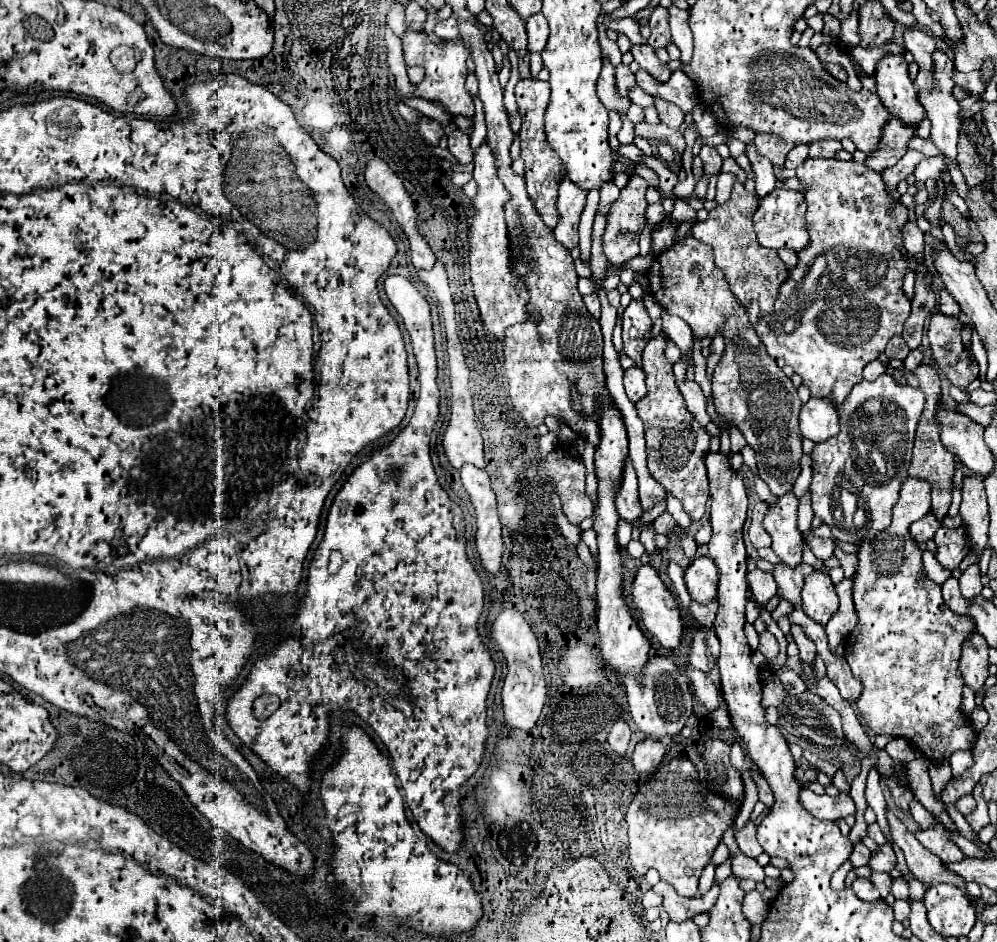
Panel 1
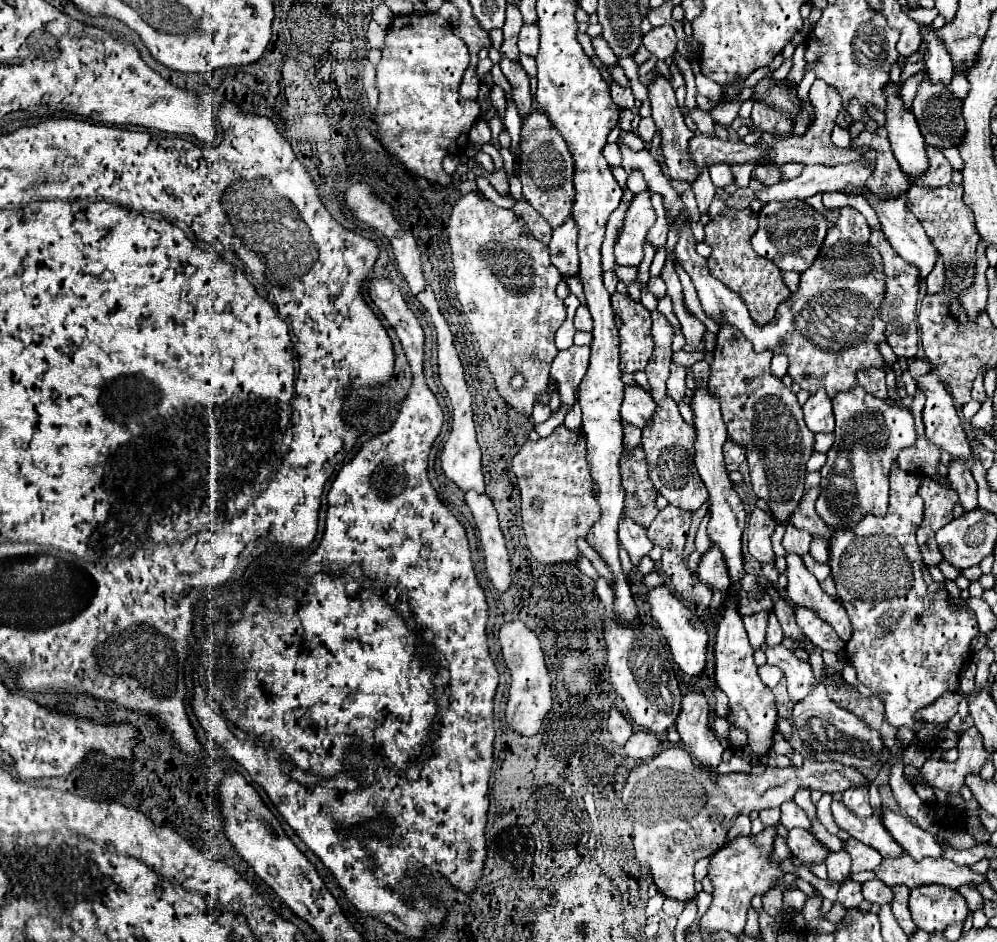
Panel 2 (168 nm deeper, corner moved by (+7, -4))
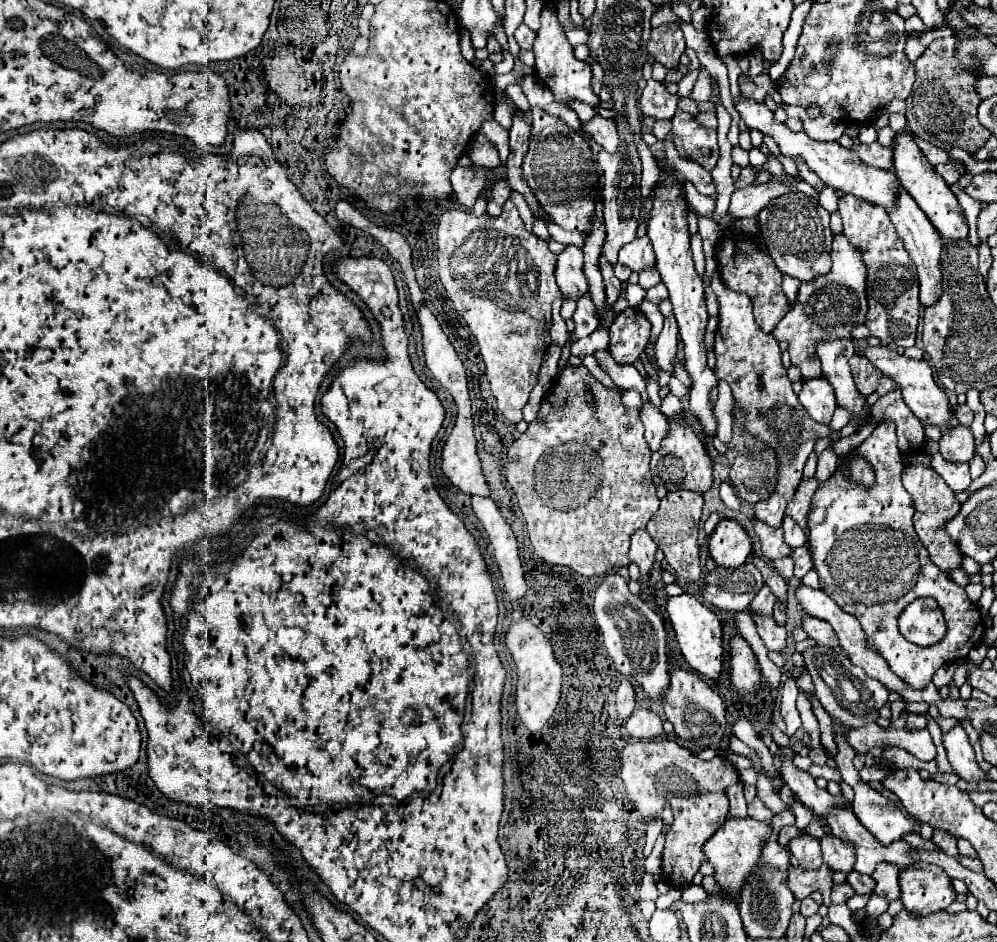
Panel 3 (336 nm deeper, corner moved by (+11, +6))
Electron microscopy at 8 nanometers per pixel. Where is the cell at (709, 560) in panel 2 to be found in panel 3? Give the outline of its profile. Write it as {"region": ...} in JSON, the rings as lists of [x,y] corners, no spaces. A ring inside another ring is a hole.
{"region":[[[731,519],[719,521],[709,537],[709,557],[719,567],[739,567],[751,553],[751,541],[745,529]]]}

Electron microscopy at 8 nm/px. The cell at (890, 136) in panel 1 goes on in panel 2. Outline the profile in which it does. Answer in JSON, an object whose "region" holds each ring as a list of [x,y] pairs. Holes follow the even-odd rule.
{"region":[[[867,151],[863,153],[867,163],[853,163],[853,165],[835,165],[835,167],[825,167],[825,165],[807,165],[803,169],[803,173],[787,183],[775,183],[771,187],[765,187],[761,191],[755,191],[755,197],[759,199],[761,205],[767,205],[771,201],[791,201],[791,199],[801,199],[805,201],[807,197],[813,197],[815,193],[823,193],[823,191],[839,191],[841,187],[845,187],[845,183],[851,183],[851,185],[861,185],[869,179],[869,175],[873,173],[873,167],[875,167],[875,151]]]}

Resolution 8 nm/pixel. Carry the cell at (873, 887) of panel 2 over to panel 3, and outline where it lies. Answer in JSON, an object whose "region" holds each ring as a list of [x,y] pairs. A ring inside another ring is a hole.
{"region":[[[851,871],[851,873],[847,875],[847,881],[849,881],[849,885],[855,889],[857,895],[871,895],[871,893],[873,893],[875,881],[873,881],[871,875],[861,875],[861,873],[857,873],[857,871]]]}

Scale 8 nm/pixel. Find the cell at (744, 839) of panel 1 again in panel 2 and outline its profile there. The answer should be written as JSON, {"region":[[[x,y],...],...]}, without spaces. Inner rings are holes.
{"region":[[[739,815],[739,817],[735,819],[735,823],[733,823],[733,827],[731,827],[729,833],[727,833],[727,841],[735,839],[735,837],[739,837],[739,835],[749,835],[749,833],[751,833],[751,819],[749,819],[747,815]]]}

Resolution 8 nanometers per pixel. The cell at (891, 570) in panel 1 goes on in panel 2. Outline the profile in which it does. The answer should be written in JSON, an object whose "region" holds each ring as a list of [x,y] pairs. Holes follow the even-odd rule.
{"region":[[[893,461],[893,467],[891,467],[891,473],[889,473],[889,483],[891,483],[891,493],[889,493],[889,511],[885,517],[875,517],[875,515],[865,515],[861,519],[861,523],[857,523],[855,529],[837,529],[831,539],[829,539],[829,567],[831,567],[831,577],[835,581],[835,589],[837,589],[837,599],[841,601],[841,605],[845,607],[849,619],[851,619],[851,625],[853,625],[853,637],[851,641],[845,645],[845,651],[847,651],[847,659],[851,661],[851,665],[857,669],[857,677],[859,681],[869,687],[869,689],[875,689],[881,693],[881,699],[885,703],[885,719],[887,723],[891,723],[893,727],[909,727],[913,731],[921,729],[923,723],[915,721],[915,713],[921,709],[921,707],[927,707],[931,705],[937,697],[941,697],[943,693],[947,691],[957,691],[959,689],[959,671],[963,667],[963,663],[967,661],[967,655],[971,655],[971,639],[979,633],[979,627],[977,627],[977,617],[971,609],[963,609],[963,607],[951,607],[949,605],[949,595],[947,595],[947,589],[943,583],[935,583],[929,575],[929,569],[927,565],[923,563],[921,559],[921,551],[919,551],[919,545],[917,545],[917,539],[915,539],[915,531],[917,527],[921,525],[921,519],[923,519],[923,503],[921,503],[921,497],[917,495],[917,487],[921,483],[921,475],[913,475],[913,473],[907,473],[907,471],[901,471],[897,461]]]}

